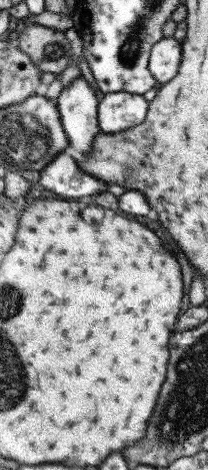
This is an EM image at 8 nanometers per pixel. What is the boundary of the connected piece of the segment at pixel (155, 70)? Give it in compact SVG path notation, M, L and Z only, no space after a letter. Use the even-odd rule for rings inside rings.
M162 37L150 48L146 68L159 84L166 83L177 73L181 58L180 41Z

